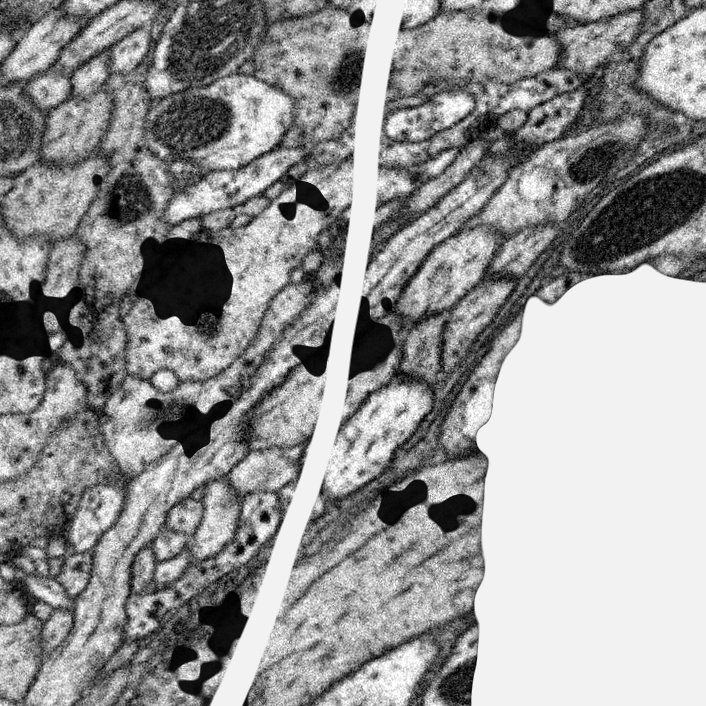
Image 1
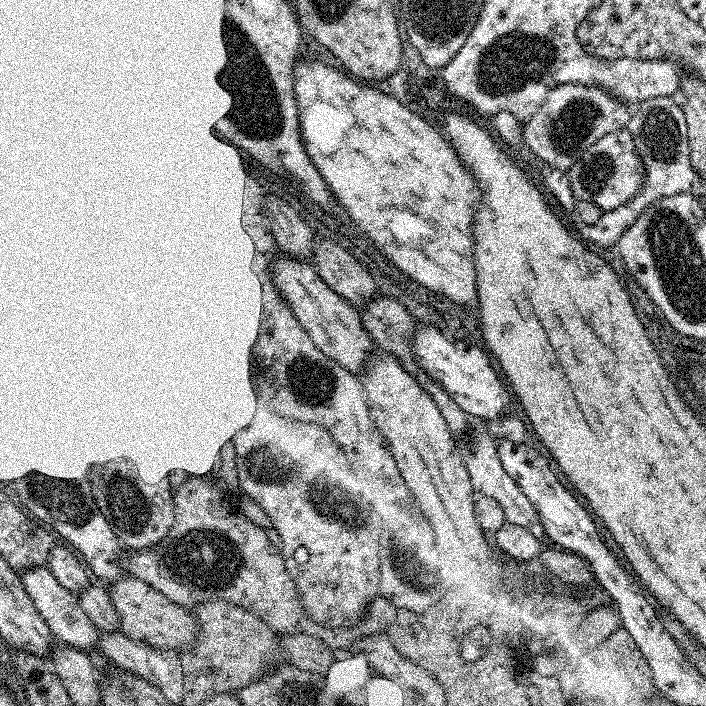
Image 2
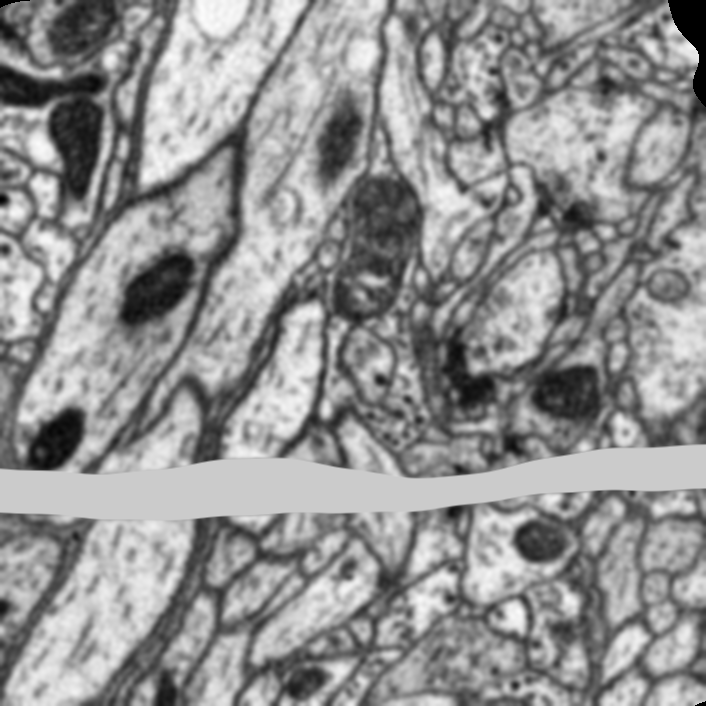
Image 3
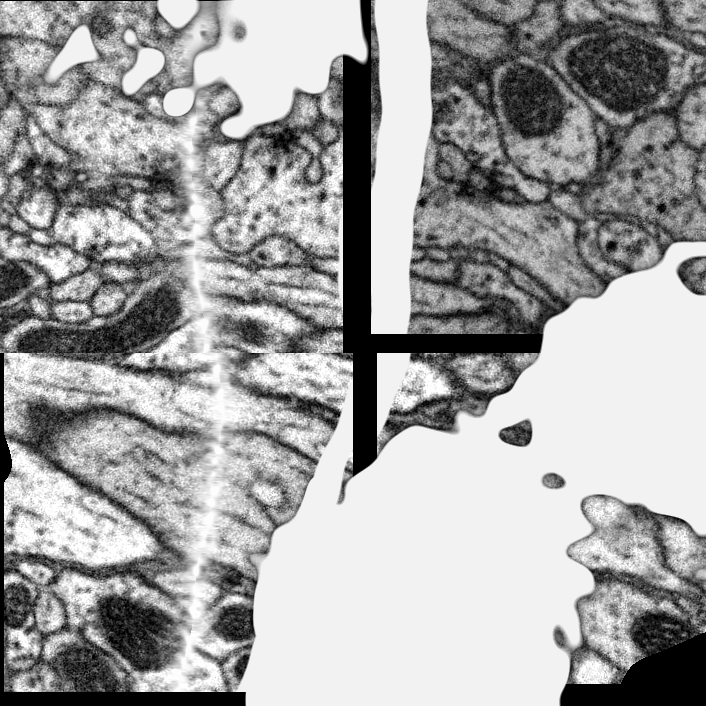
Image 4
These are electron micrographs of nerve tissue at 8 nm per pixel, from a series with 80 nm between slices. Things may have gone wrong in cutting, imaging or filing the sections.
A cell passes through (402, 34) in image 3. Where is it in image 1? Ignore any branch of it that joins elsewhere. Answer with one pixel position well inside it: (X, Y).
(223, 509)

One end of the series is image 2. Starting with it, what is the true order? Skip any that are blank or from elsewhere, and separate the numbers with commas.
2, 1, 4, 3

